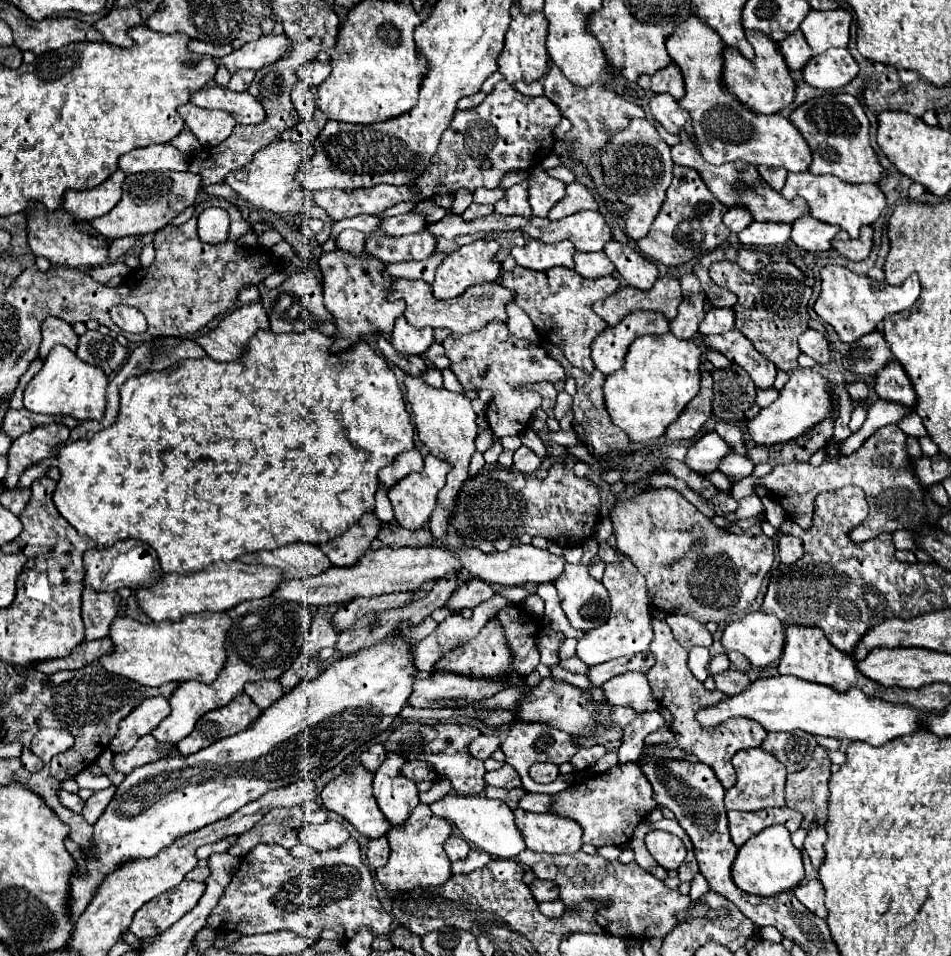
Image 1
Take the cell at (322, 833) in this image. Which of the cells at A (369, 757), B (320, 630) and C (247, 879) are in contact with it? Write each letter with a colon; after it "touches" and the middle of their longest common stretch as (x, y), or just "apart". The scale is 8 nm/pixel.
A: apart
B: apart
C: touches (337, 846)

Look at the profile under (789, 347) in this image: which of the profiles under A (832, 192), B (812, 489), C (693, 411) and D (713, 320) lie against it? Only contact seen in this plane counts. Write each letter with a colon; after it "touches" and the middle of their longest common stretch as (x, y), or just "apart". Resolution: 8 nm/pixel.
A: apart
B: apart
C: apart
D: touches (734, 317)

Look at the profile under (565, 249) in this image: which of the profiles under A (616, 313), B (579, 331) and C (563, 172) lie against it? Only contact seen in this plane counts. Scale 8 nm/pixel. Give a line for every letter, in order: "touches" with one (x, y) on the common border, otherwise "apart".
A: apart
B: touches (546, 269)
C: apart

